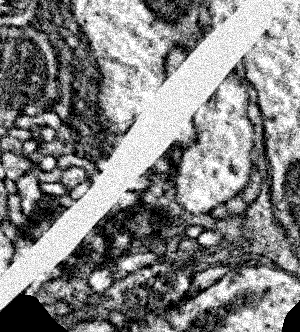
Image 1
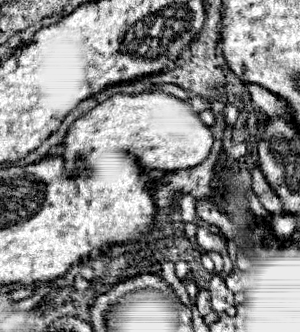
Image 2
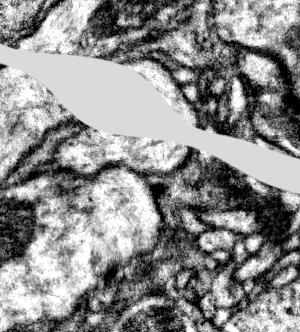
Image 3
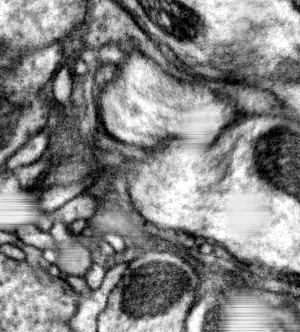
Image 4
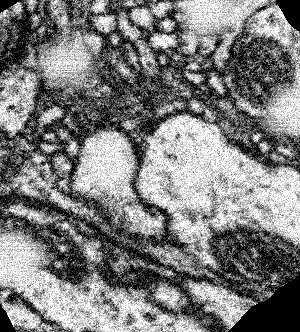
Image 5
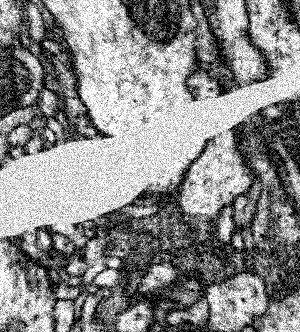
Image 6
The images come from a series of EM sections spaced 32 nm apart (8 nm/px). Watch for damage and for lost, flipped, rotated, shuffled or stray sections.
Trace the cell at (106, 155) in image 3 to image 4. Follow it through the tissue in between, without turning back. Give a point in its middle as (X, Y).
(147, 100)

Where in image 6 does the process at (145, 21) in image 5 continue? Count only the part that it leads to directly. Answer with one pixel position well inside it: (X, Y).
(75, 266)

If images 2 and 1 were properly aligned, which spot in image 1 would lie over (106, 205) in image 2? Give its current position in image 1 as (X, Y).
(130, 89)

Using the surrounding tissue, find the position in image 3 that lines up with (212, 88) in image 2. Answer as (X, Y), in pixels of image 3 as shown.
(196, 58)

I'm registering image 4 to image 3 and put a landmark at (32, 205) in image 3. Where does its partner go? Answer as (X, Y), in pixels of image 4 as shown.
(256, 143)

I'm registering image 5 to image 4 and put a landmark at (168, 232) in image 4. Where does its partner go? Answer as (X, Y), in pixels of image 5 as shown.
(223, 130)

